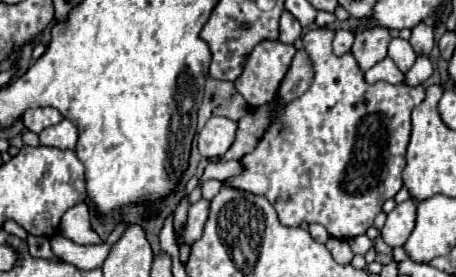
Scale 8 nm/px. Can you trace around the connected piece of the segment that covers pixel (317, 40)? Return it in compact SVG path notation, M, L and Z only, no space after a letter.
M329 27L307 29L303 33L303 45L315 69L315 79L307 89L307 95L301 95L299 99L291 101L283 109L283 113L271 121L255 151L241 159L245 171L225 183L235 189L263 195L277 209L279 221L287 227L297 227L303 221L319 223L327 229L329 237L351 239L363 235L373 225L373 219L381 211L383 201L391 199L403 187L401 173L405 167L405 149L411 135L411 111L425 99L425 89L421 85L411 87L407 83L365 83L363 71L359 69L351 53L345 53L343 57L333 55L333 37L335 29Z

